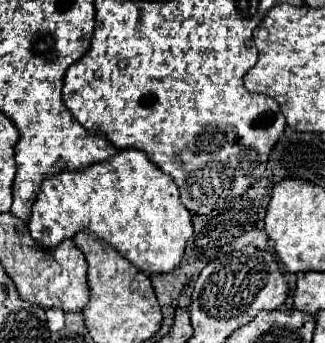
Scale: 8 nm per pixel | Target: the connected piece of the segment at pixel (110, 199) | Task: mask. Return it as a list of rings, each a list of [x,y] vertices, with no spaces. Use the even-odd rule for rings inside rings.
[[[120,149],[110,161],[98,161],[98,165],[90,165],[86,169],[70,169],[58,175],[44,177],[40,191],[36,193],[32,215],[28,219],[30,235],[46,247],[56,247],[62,239],[74,237],[78,231],[92,231],[108,245],[112,245],[122,257],[134,263],[142,273],[168,273],[176,269],[182,261],[184,247],[192,235],[190,211],[180,203],[178,187],[172,177],[162,173],[154,163],[148,161],[144,151],[138,149]]]

